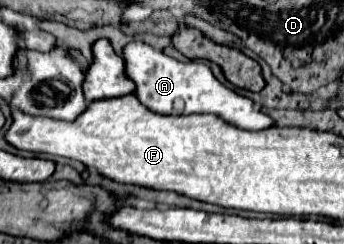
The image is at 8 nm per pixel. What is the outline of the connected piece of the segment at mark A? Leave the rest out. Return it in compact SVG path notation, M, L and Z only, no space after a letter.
M132 41L124 47L122 59L126 63L126 75L136 83L136 97L154 113L162 115L190 115L190 113L214 113L222 117L224 121L230 121L236 127L258 131L274 125L274 121L260 111L260 107L222 85L210 71L206 63L198 61L176 61L168 55L164 55L158 49L152 49L150 45L142 41Z

